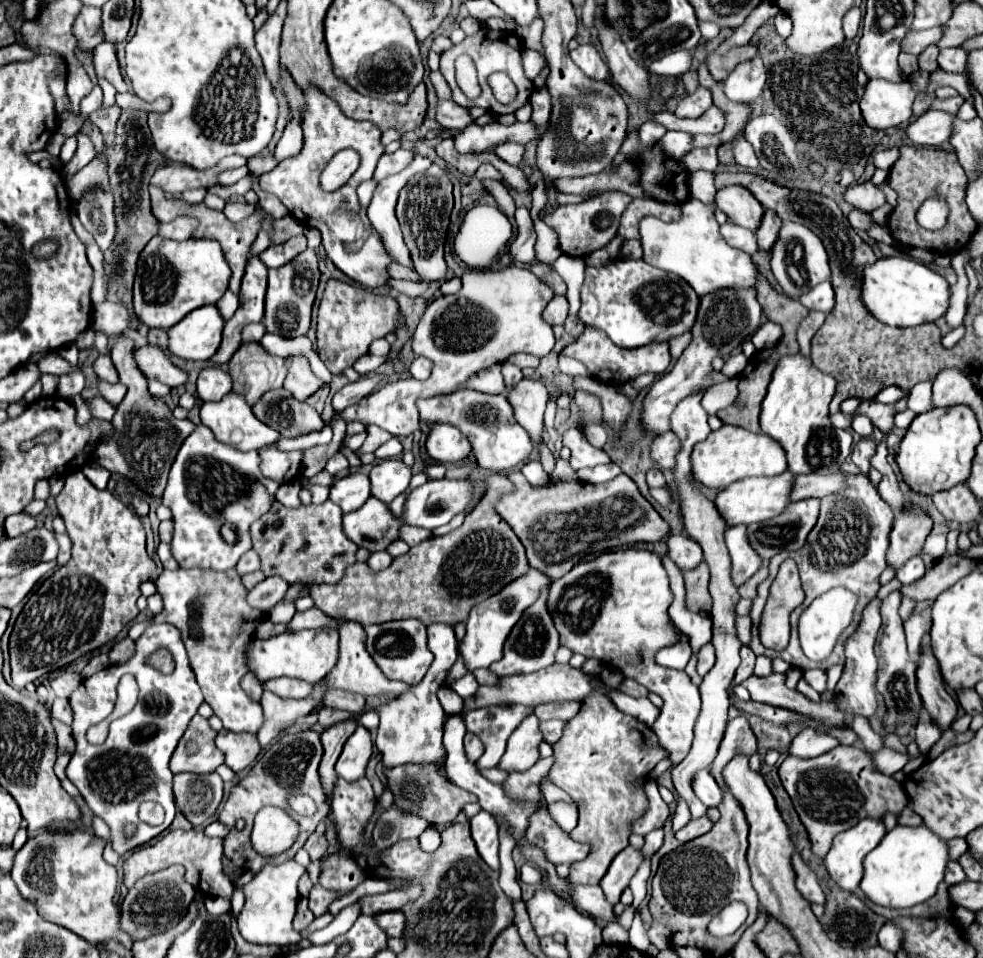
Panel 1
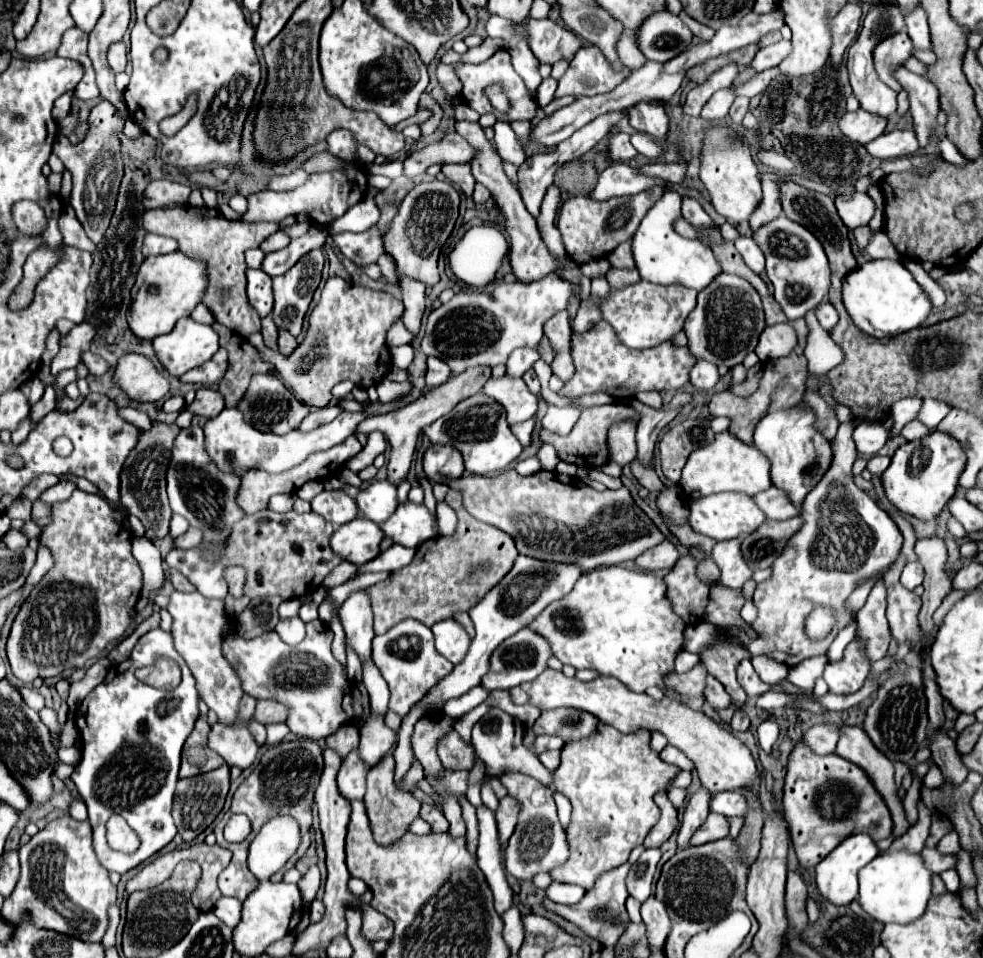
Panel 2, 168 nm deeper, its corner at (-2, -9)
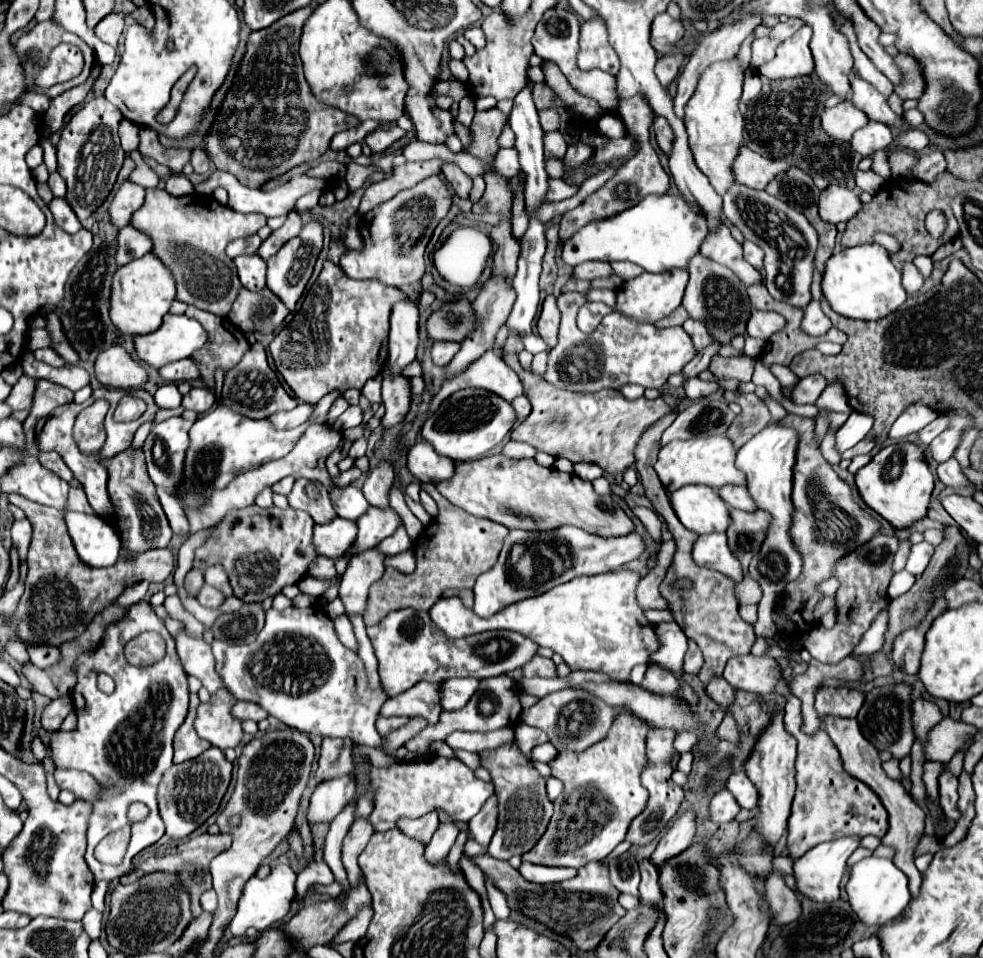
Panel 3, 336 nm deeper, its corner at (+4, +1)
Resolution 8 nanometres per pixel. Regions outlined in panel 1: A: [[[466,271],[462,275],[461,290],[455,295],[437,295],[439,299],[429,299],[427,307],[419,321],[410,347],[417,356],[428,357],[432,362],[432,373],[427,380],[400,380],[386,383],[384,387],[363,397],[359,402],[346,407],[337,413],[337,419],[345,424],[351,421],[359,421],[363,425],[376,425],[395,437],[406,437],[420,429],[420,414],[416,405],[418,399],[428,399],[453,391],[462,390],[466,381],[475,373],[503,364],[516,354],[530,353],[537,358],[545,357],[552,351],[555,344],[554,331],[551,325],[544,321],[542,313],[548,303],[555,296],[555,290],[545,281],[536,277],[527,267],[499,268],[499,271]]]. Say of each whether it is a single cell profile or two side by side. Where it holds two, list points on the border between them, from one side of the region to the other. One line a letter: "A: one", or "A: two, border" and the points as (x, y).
A: one

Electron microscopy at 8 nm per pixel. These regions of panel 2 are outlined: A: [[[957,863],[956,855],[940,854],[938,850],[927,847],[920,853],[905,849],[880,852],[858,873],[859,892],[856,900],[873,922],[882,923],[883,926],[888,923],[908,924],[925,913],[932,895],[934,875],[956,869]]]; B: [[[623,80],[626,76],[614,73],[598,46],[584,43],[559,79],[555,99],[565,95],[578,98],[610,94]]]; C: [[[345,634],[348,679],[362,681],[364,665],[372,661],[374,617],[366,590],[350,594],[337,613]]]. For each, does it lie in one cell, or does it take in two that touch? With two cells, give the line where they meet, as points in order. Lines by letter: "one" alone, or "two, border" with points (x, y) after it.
A: two, border (920, 852), (925, 863), (934, 874)
B: one
C: two, border (346, 640), (346, 643), (354, 651), (362, 666)

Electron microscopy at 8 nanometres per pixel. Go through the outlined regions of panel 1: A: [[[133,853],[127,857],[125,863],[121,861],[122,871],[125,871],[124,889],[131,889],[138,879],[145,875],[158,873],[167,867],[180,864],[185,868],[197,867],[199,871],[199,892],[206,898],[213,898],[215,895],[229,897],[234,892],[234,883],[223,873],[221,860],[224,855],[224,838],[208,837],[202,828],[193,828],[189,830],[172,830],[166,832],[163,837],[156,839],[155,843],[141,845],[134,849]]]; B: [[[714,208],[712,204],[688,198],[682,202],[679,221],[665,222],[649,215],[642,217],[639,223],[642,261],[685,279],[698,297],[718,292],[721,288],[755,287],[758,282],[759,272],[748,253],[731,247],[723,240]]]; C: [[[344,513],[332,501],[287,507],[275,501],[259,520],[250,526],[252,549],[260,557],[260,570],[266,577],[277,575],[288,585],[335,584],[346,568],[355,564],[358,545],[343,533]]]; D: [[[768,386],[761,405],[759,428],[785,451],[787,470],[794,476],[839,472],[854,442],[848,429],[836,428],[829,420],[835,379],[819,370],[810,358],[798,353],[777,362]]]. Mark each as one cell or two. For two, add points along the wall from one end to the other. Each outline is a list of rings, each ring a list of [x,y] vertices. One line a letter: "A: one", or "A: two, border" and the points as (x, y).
A: one
B: one
C: one
D: one

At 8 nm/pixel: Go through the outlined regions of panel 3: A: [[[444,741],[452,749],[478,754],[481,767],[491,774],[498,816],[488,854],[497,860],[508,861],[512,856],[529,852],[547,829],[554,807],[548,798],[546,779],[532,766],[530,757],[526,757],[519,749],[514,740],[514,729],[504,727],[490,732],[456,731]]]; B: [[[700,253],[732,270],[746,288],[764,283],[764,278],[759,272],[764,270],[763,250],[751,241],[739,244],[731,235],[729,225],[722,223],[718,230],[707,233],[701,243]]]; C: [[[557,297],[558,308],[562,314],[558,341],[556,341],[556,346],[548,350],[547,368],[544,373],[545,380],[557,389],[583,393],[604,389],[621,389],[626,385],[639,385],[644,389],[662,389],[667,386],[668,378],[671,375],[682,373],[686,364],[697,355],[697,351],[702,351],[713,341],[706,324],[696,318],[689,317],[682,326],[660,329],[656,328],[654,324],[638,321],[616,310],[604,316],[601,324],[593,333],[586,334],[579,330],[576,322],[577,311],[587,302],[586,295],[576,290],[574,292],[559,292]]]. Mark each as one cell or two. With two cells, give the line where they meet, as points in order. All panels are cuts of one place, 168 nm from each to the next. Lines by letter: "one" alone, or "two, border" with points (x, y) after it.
A: two, border (513, 740), (499, 744), (494, 748), (482, 749), (477, 753)
B: two, border (742, 245), (744, 258), (758, 271)
C: two, border (681, 327), (690, 337), (692, 344), (697, 350)

